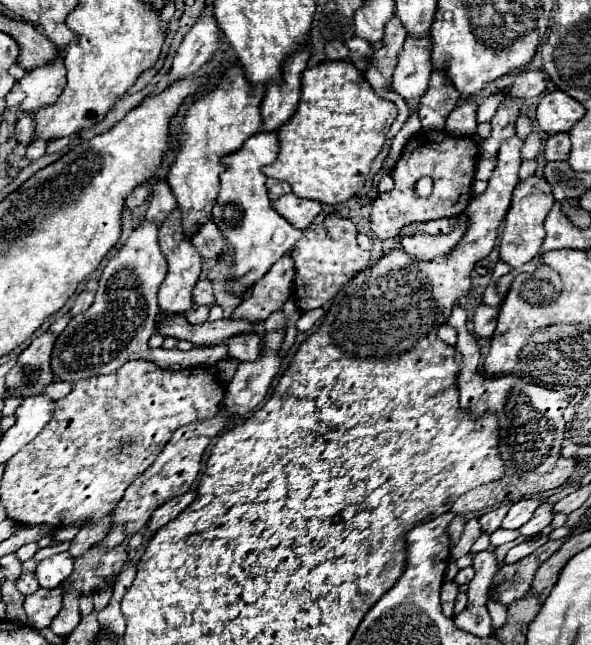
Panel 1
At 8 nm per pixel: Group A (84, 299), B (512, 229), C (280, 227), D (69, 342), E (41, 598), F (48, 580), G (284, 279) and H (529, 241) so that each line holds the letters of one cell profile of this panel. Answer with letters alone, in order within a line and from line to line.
A
B H
C
D
E
F
G

